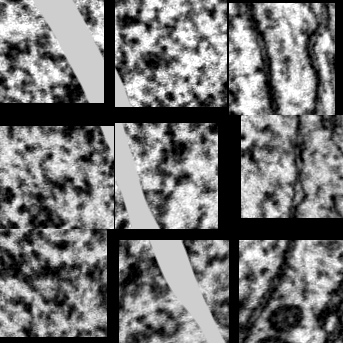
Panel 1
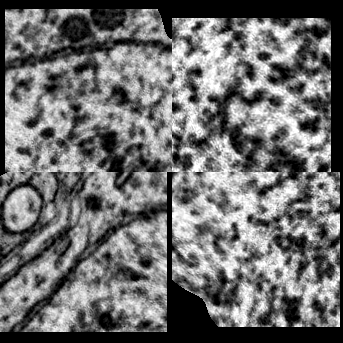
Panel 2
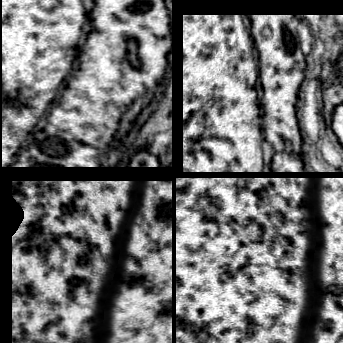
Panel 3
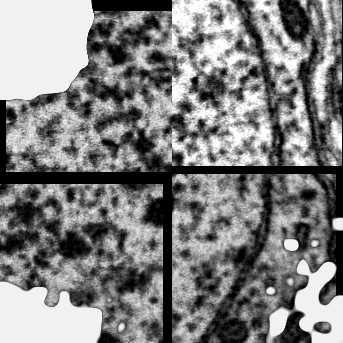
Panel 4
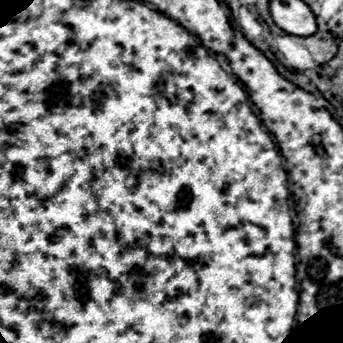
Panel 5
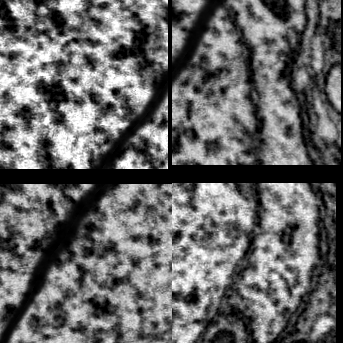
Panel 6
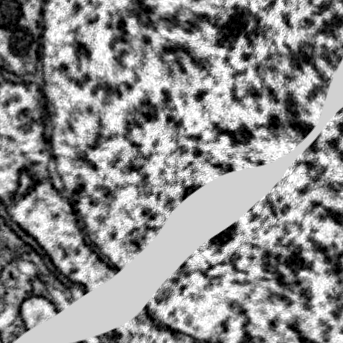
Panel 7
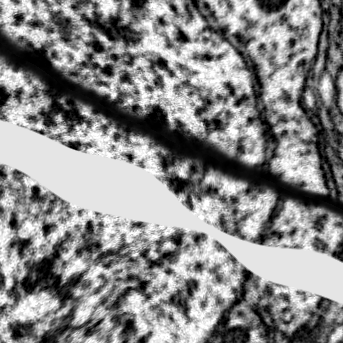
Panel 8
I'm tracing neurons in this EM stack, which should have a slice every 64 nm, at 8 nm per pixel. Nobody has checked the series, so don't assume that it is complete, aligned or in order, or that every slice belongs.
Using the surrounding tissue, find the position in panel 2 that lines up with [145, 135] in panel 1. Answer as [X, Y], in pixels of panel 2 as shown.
[327, 199]

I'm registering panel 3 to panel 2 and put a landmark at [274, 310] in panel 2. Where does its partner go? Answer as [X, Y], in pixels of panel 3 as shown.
[283, 203]

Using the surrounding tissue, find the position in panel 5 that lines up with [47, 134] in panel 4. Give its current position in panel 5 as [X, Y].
[37, 204]

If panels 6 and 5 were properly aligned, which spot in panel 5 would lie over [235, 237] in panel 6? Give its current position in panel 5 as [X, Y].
[270, 177]

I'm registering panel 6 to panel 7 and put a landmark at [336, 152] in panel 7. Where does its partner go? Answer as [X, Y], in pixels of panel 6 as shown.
[29, 114]

